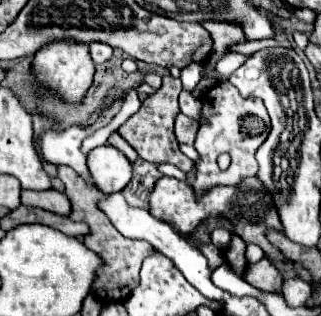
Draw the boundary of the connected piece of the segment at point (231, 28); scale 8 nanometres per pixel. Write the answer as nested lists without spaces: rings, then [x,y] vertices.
[[[203,21],[201,25],[211,33],[211,39],[213,39],[211,55],[205,61],[205,67],[209,67],[209,69],[215,69],[217,61],[223,55],[227,55],[233,45],[245,43],[245,33],[243,33],[239,23],[233,23],[233,21]]]

